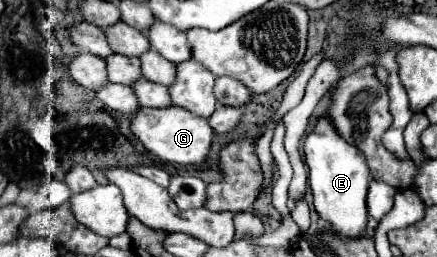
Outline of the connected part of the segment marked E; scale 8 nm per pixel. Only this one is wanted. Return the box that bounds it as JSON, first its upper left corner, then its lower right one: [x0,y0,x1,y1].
[303,111,371,237]

